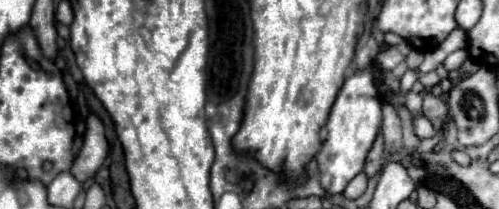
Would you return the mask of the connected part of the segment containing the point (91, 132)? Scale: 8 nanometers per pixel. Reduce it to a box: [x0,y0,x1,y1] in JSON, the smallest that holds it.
[70,113,108,183]

